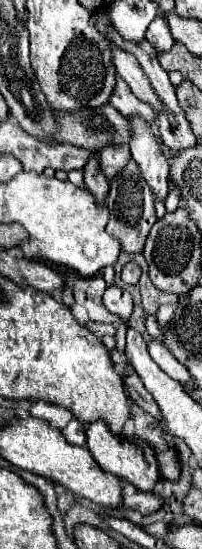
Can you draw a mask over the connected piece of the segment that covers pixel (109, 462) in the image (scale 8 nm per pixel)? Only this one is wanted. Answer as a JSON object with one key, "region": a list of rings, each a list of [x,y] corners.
{"region":[[[97,420],[95,424],[91,424],[87,428],[87,448],[93,456],[93,460],[101,466],[101,470],[105,472],[113,472],[115,476],[131,482],[137,490],[143,492],[151,492],[159,480],[159,466],[155,460],[155,452],[143,444],[143,442],[131,442],[127,438],[117,438],[115,434],[111,434],[111,430],[107,428],[107,424],[103,420]]]}

